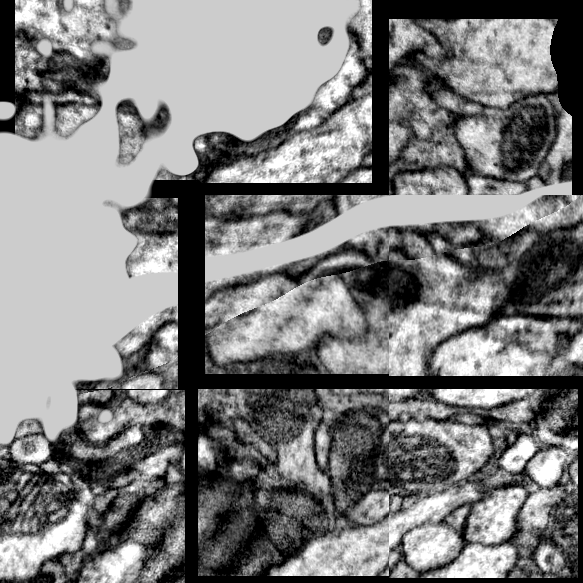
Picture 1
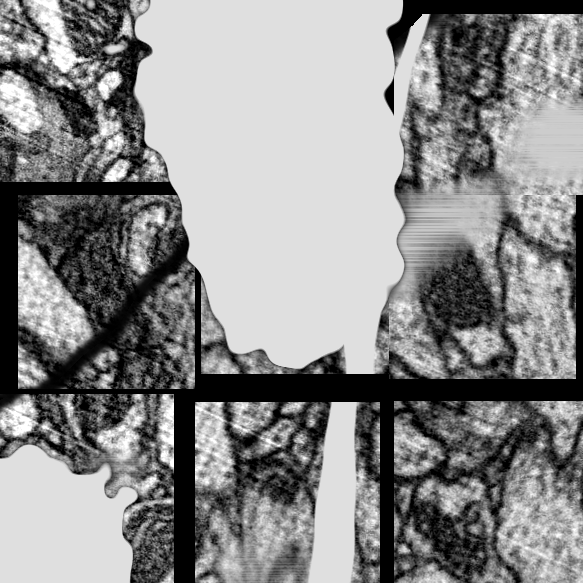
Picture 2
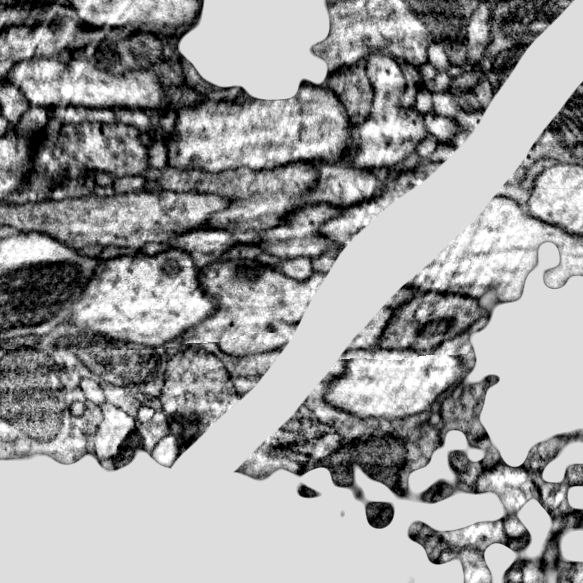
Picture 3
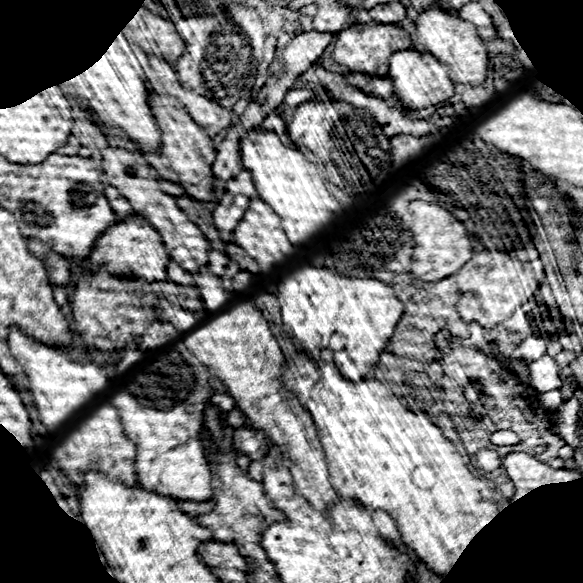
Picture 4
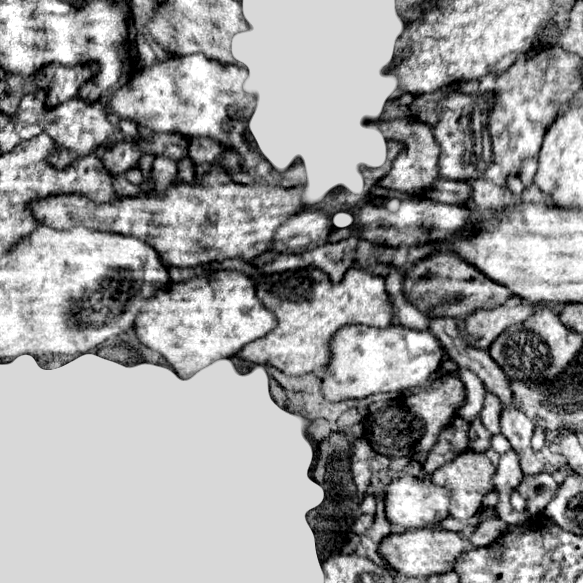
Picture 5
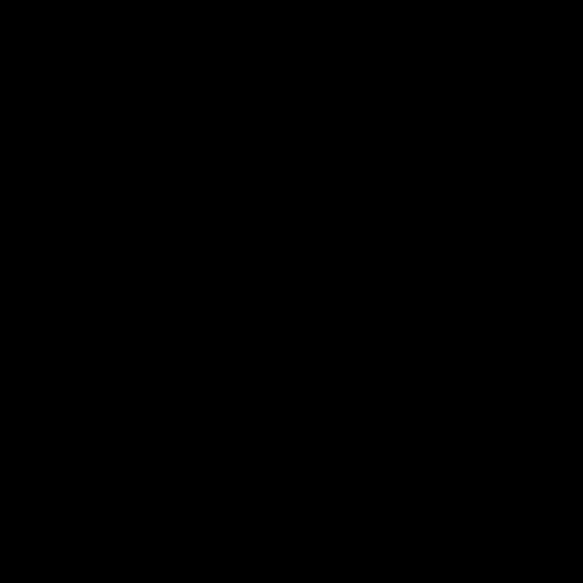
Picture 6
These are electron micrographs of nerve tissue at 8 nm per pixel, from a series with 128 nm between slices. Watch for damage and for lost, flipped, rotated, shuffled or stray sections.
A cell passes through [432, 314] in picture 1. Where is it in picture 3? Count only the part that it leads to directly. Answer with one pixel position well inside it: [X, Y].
[251, 295]

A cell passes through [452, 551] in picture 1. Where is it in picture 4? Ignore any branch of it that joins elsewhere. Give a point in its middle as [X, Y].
[421, 81]

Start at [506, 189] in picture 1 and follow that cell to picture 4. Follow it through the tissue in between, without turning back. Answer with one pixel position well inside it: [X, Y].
[122, 208]

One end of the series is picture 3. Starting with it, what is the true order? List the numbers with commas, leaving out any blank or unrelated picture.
3, 5, 4, 2, 1

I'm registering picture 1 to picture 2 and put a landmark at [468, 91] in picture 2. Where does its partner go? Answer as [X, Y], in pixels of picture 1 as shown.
[83, 84]

